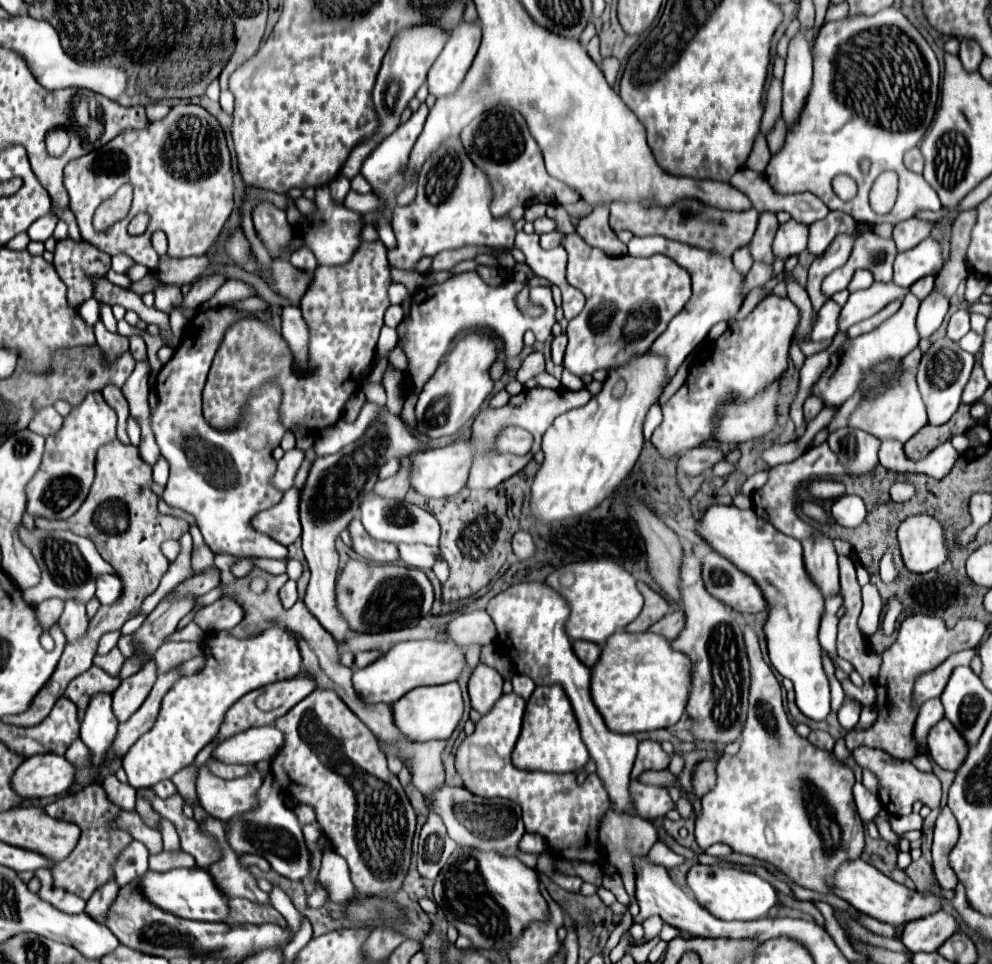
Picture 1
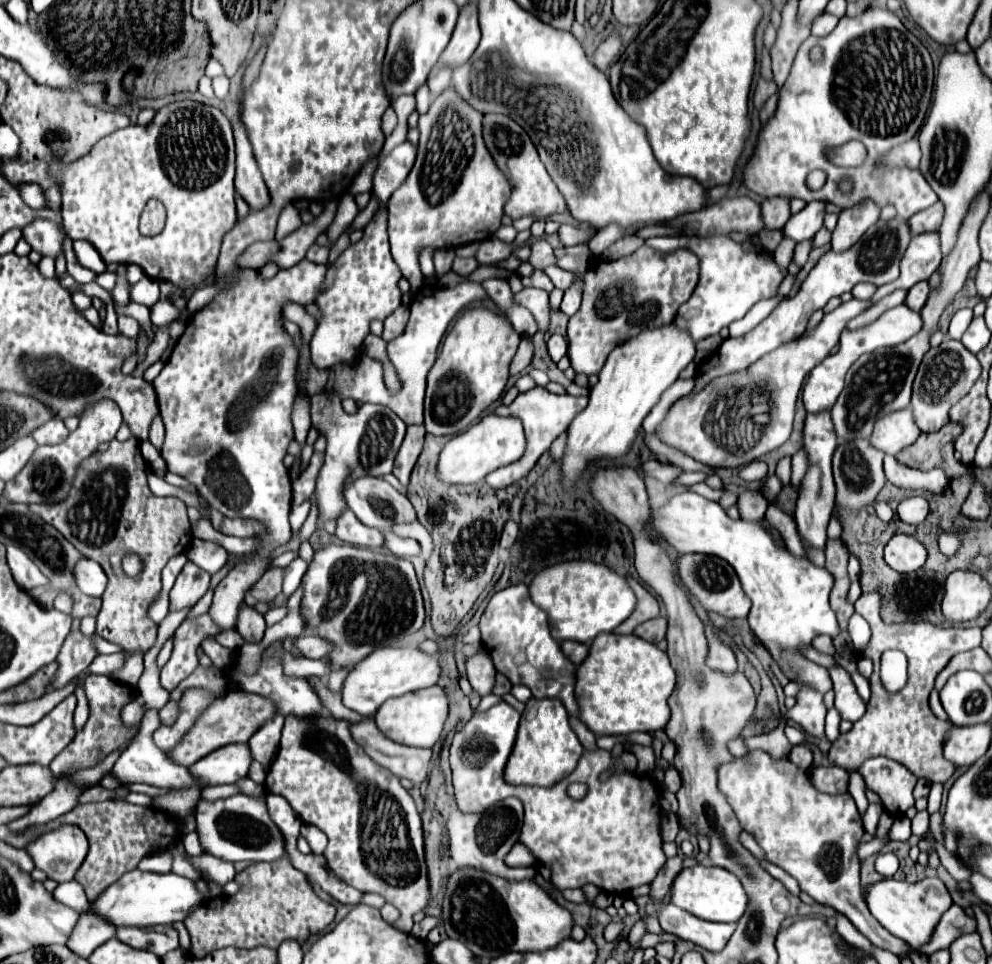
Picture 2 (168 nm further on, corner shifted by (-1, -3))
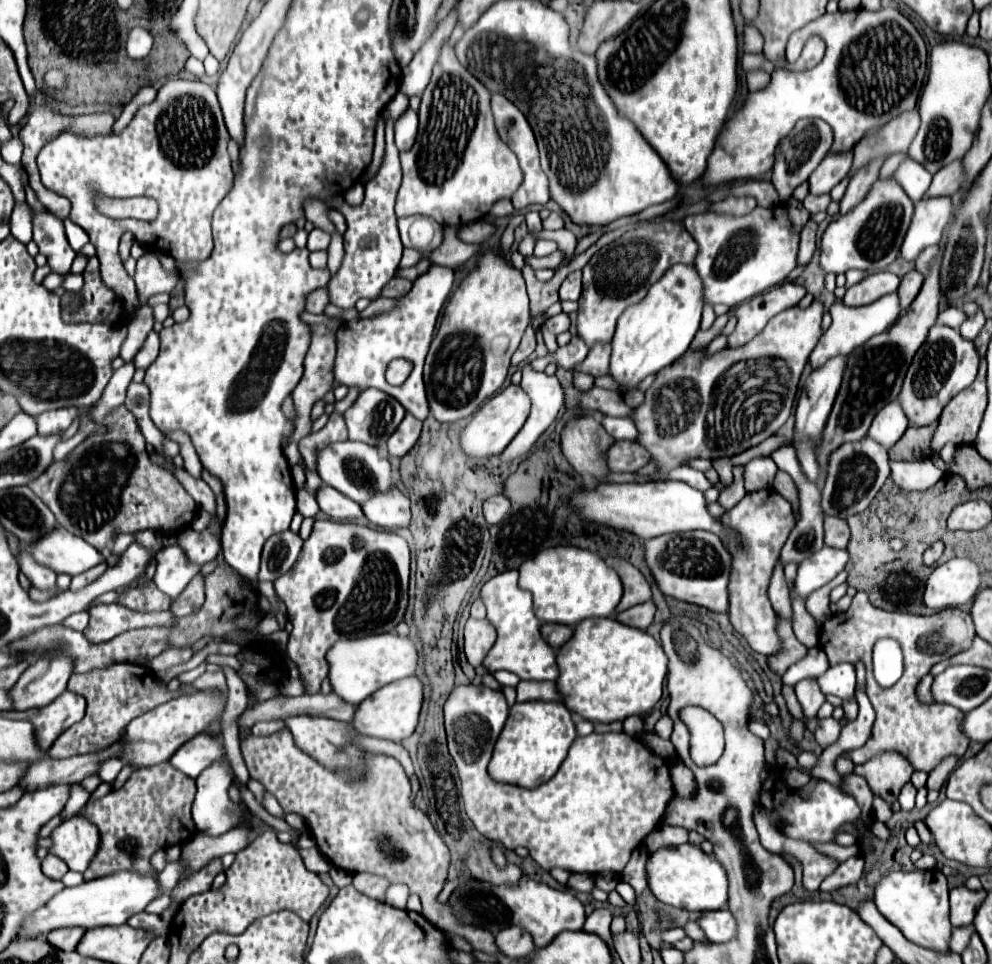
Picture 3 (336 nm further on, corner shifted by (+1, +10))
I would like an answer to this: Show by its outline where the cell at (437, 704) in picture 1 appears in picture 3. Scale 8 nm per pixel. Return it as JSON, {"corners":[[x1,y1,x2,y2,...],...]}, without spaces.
{"corners":[[417,676,401,678,399,682,391,682,383,688,379,688,379,692,371,694,361,704,357,704,351,726,363,736,401,742,403,738,413,734,417,720,419,720,421,702,423,702,423,684,419,682,419,678]]}

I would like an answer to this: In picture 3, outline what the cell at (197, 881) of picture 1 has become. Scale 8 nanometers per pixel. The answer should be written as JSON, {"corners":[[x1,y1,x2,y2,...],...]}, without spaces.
{"corners":[[119,872,91,882,83,882,75,888,63,888,47,904,37,908,31,916,23,920,17,940,37,938,55,928,67,928,67,926,81,926,85,930,97,926,119,926,125,924,133,914,143,912,145,906,159,894,161,892,155,876,141,878,141,874,135,872]]}

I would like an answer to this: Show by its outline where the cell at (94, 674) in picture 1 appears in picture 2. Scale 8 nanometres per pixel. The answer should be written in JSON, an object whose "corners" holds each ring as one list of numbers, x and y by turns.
{"corners":[[89,675,85,679,85,683,83,683,83,691,85,691,85,697,89,701,89,719,87,719,87,723,83,727,83,733,75,735,73,743,69,743,69,747,61,755,57,755,57,761,53,761,49,765,49,769,53,771,55,777,59,777,69,767,93,767,101,757,115,751,129,735,135,735,135,731,129,733,123,727,121,717,119,717,121,707,135,699,135,689,131,689,125,683,113,681,113,679,105,677,105,675]]}

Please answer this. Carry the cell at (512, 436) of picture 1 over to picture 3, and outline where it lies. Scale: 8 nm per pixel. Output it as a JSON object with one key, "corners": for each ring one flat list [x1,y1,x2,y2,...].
{"corners":[[507,386,505,390,497,392,493,398,489,398,479,412,473,416,473,420,467,424,467,428,461,432,461,448,467,456,491,456,501,454,509,442,517,436,517,432,523,428,527,416,531,410,531,400,527,392,521,386]]}

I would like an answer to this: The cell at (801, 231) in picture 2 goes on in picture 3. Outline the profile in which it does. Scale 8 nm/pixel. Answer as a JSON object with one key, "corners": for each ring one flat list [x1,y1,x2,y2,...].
{"corners":[[853,150,845,152,829,152,821,166,809,178,811,194,825,194,831,192,835,184,839,184,853,164]]}

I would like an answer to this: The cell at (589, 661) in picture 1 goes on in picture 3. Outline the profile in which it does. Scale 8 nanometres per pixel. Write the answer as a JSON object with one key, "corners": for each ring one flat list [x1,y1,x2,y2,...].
{"corners":[[543,624,541,634,551,648,559,648,563,646,563,642,567,642,567,638,571,638,573,630,571,626,563,626,563,624]]}

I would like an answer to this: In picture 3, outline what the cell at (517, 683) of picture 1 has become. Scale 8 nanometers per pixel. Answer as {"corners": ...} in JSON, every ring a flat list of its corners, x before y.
{"corners":[[499,670,493,674,497,678,497,682,501,686,517,686,519,684,519,678,513,674,513,672,507,672,507,670]]}

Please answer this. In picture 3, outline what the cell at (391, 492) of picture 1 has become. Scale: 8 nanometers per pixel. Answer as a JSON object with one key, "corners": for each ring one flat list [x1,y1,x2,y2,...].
{"corners":[[405,414,403,422,399,424,399,428,387,440,389,454,391,456,397,456,397,458,405,456,413,448,413,444,417,442,419,432,421,432,421,426,423,426,421,420,417,420,413,414]]}

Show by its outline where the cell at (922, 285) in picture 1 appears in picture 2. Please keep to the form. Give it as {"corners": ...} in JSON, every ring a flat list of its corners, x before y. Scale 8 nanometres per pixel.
{"corners":[[921,281,917,285,913,285,907,293,907,299,905,303,913,309,913,311,921,311,927,303,927,297,929,297,929,283,927,281]]}

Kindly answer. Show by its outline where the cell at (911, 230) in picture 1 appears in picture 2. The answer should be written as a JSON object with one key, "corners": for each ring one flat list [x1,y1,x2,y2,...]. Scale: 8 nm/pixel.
{"corners":[[937,201,935,207,929,207,925,211,919,211,917,215,913,215,907,223,913,235,919,233,927,233,927,231,937,231,937,227,941,225,941,215,943,215,943,207,941,201]]}

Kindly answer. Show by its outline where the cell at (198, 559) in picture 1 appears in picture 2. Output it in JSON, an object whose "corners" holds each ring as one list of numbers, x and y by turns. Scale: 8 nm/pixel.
{"corners":[[191,561,183,567,179,573,173,589,171,589,171,607,169,611,183,611,187,607,193,607,209,589,211,575,205,575,197,565]]}

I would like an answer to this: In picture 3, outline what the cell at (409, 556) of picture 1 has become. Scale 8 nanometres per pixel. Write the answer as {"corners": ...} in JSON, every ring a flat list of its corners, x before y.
{"corners":[[391,486,387,492,373,494,369,500,361,504,363,514,373,526,385,530,397,530,401,526,409,526,409,498,397,488]]}

